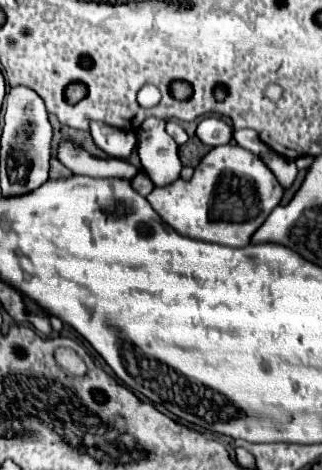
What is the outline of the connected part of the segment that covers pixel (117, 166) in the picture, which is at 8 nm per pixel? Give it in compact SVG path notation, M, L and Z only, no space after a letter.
M71 139L61 141L59 149L57 149L57 159L71 169L71 173L75 175L89 175L89 177L99 177L99 179L127 179L131 181L139 169L133 167L127 161L121 159L97 159L93 155L89 155L83 147L79 147L77 143L73 143Z

